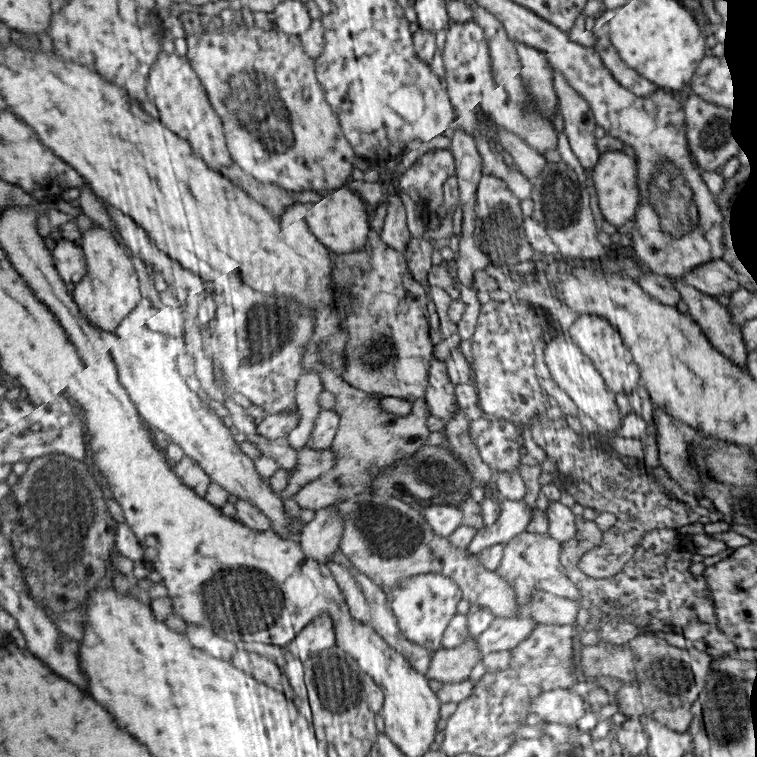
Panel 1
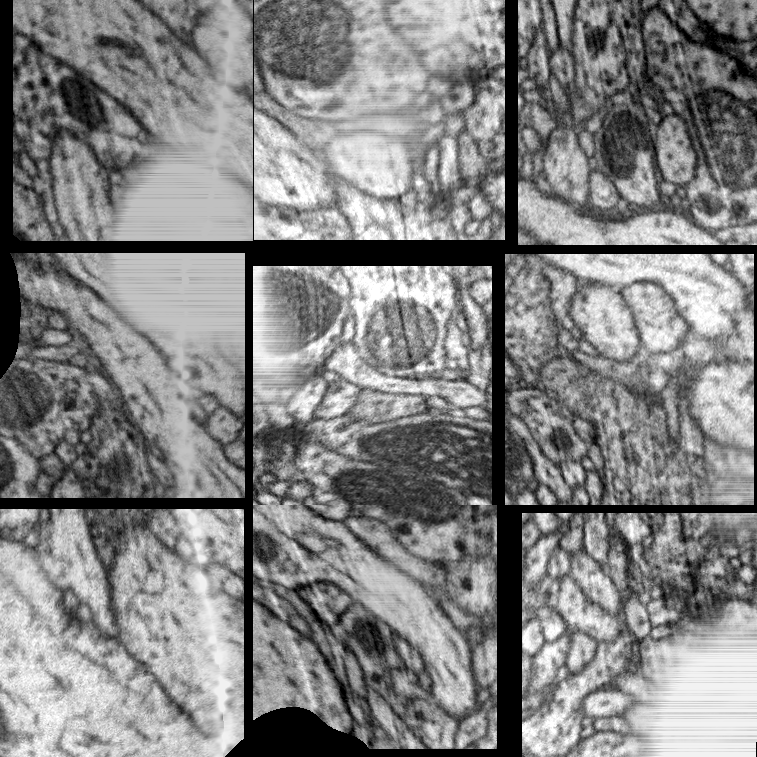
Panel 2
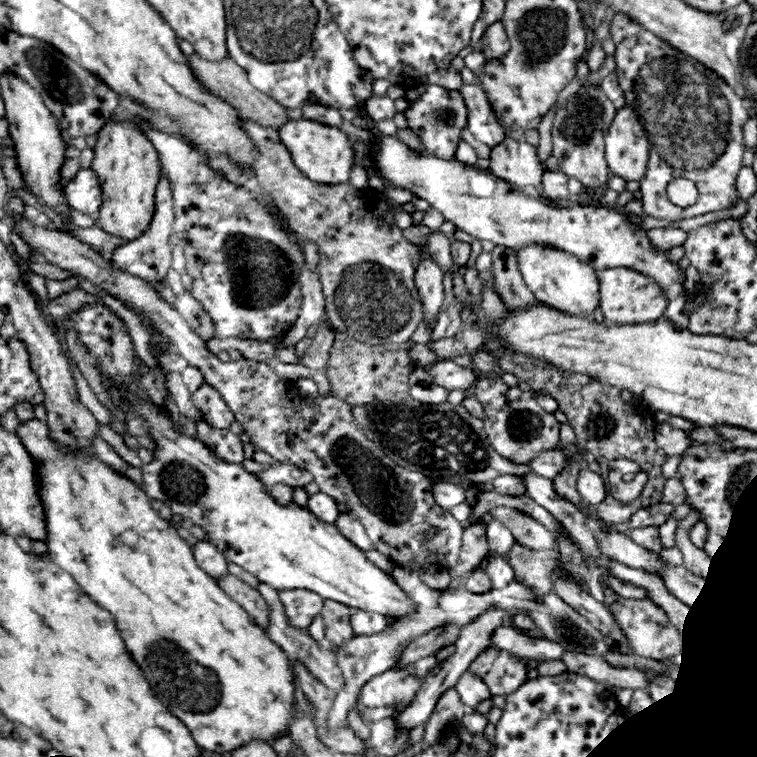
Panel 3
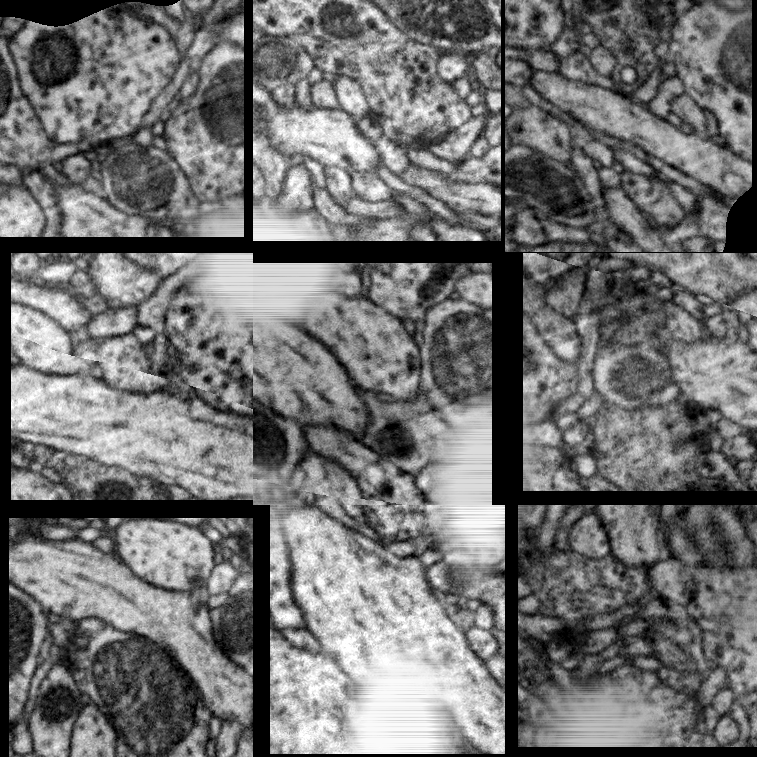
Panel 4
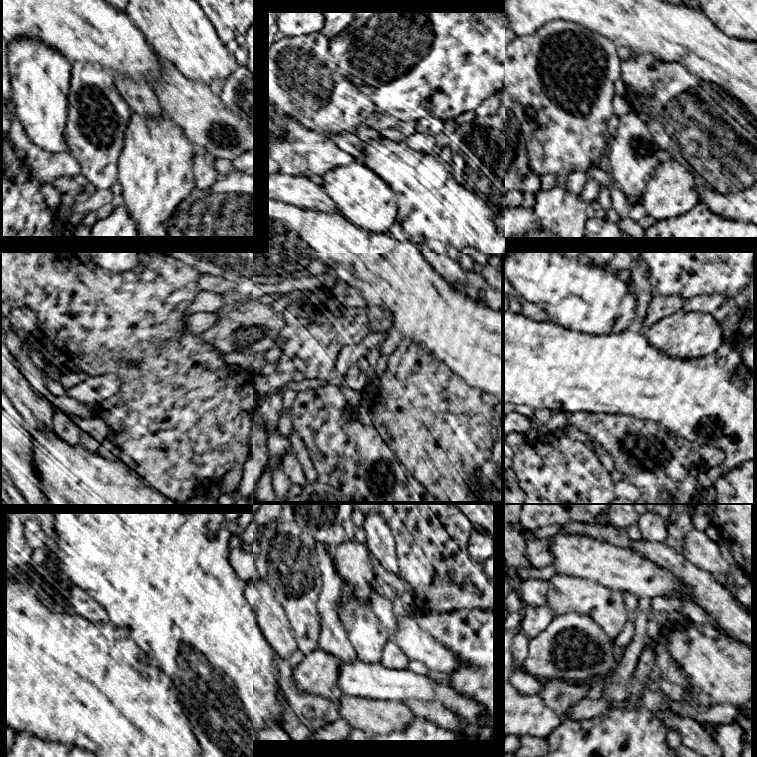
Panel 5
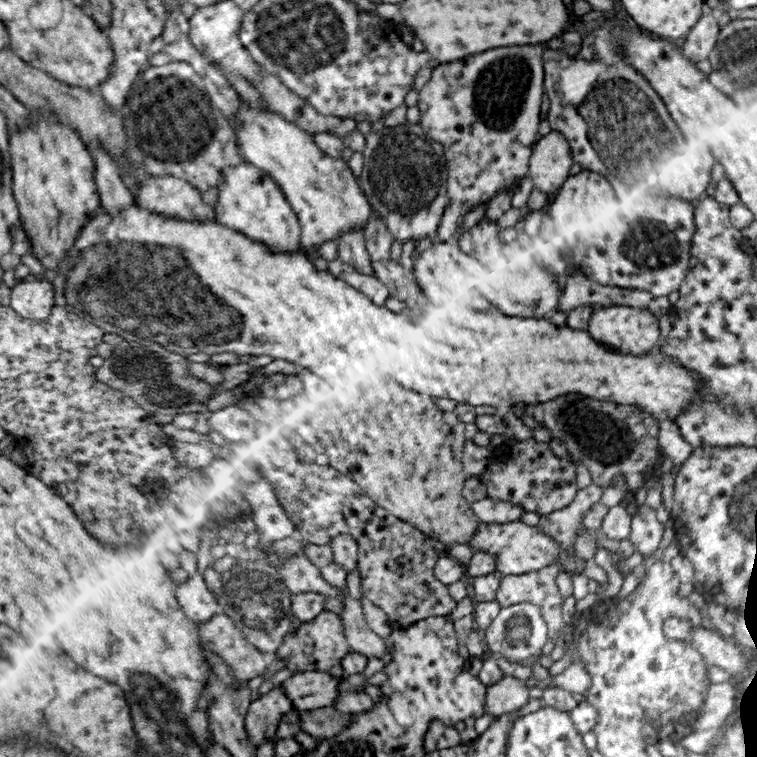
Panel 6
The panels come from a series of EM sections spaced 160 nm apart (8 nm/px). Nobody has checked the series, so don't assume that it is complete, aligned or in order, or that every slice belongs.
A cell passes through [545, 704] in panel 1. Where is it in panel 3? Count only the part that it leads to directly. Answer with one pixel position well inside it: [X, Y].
[509, 640]

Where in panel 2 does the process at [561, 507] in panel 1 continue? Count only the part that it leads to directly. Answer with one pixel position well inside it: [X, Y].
[630, 526]

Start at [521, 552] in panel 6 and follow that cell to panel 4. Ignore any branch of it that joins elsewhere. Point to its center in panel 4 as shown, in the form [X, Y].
[598, 109]

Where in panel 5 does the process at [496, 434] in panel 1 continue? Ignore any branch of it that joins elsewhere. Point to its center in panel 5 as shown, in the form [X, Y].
[561, 479]

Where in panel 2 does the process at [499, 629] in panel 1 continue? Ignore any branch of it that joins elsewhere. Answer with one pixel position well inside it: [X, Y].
[544, 667]

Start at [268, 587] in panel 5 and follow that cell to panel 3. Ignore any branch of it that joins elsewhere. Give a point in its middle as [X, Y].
[250, 598]

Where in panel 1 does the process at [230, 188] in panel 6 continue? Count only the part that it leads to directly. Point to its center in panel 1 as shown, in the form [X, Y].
[339, 219]

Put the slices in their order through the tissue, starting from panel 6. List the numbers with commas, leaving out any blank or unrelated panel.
6, 5, 4, 3, 2, 1

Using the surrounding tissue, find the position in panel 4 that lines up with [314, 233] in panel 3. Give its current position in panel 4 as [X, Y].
[576, 311]

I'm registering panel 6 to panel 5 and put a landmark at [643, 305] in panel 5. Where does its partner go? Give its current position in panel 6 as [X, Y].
[577, 292]

